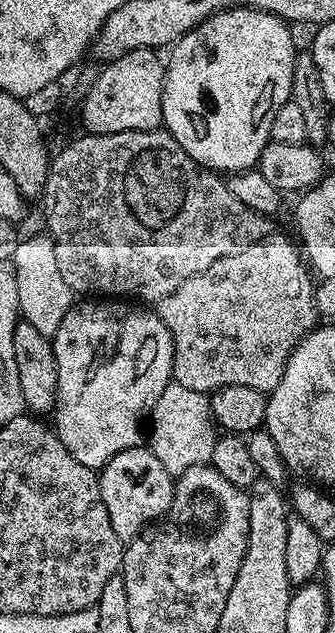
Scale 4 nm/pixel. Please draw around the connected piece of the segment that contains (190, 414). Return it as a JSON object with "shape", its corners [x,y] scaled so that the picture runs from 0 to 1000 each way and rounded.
{"shape":[[[504,603],[490,619],[478,619],[442,662],[442,709],[466,720],[466,727],[501,739],[507,750],[546,749],[561,746],[561,739],[624,731],[651,690],[657,686],[627,649],[624,627],[573,619],[573,613],[549,613],[549,607],[534,603]]]}

